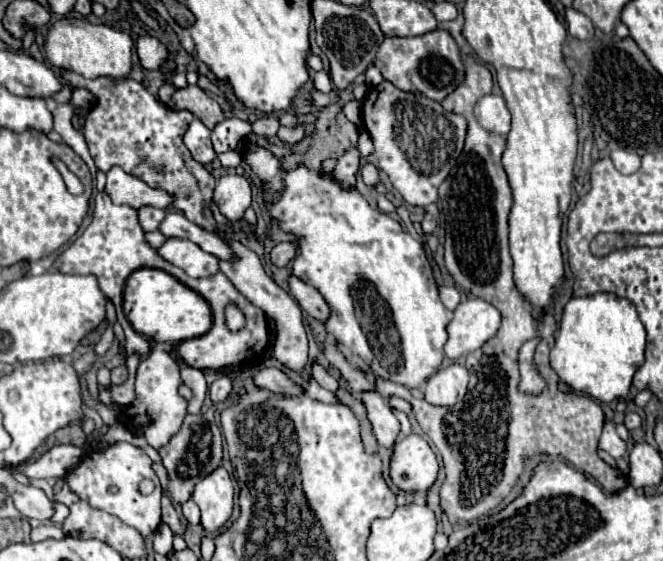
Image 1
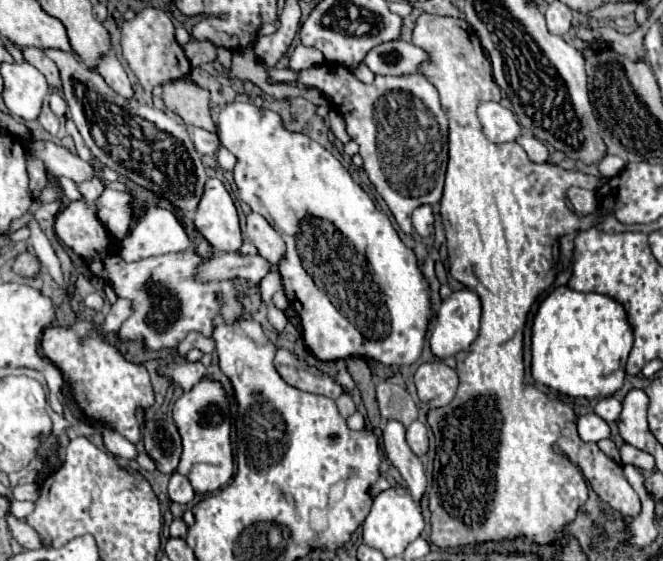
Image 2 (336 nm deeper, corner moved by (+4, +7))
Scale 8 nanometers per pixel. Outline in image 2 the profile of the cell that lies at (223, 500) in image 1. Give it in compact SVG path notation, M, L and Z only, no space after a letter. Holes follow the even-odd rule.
M202 379L174 403L174 421L182 435L182 457L178 473L188 477L198 495L218 491L234 475L234 457L230 447L230 407L220 383Z

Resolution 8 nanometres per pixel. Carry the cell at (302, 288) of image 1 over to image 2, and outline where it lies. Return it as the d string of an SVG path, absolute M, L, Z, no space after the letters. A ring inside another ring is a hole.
M250 213L248 225L246 225L246 235L268 263L272 263L276 267L280 265L280 261L286 255L286 245L282 241L282 237L268 225L268 221L264 217L260 217L258 213Z

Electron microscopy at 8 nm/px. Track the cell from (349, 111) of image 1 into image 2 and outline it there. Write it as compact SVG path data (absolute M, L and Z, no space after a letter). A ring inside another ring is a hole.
M330 109L328 121L330 121L330 129L332 129L334 137L336 137L336 139L340 139L342 143L348 143L348 141L350 141L350 137L348 137L348 133L346 133L346 123L344 123L344 117L342 117L338 111Z

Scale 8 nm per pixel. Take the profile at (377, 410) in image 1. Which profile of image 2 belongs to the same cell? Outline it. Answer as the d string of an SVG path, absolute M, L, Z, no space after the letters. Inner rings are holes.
M388 419L382 429L382 441L384 441L384 451L390 463L400 471L400 475L408 483L412 497L420 501L426 489L426 475L424 475L420 459L410 451L404 439L404 425L396 419Z

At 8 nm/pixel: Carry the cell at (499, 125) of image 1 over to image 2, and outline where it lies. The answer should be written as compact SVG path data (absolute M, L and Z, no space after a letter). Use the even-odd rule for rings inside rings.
M496 101L480 103L478 105L478 119L482 123L484 135L492 143L514 141L520 135L520 125L516 121L516 115Z

